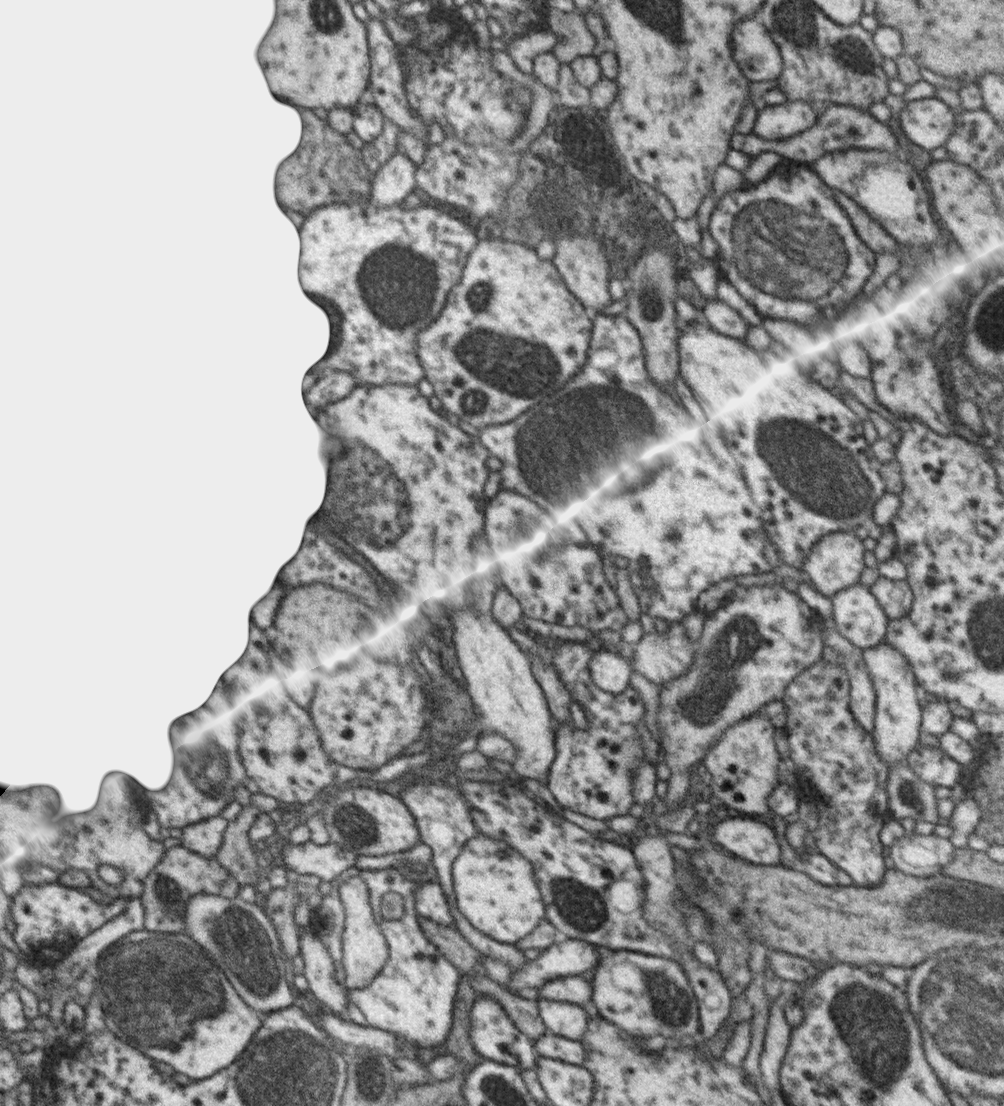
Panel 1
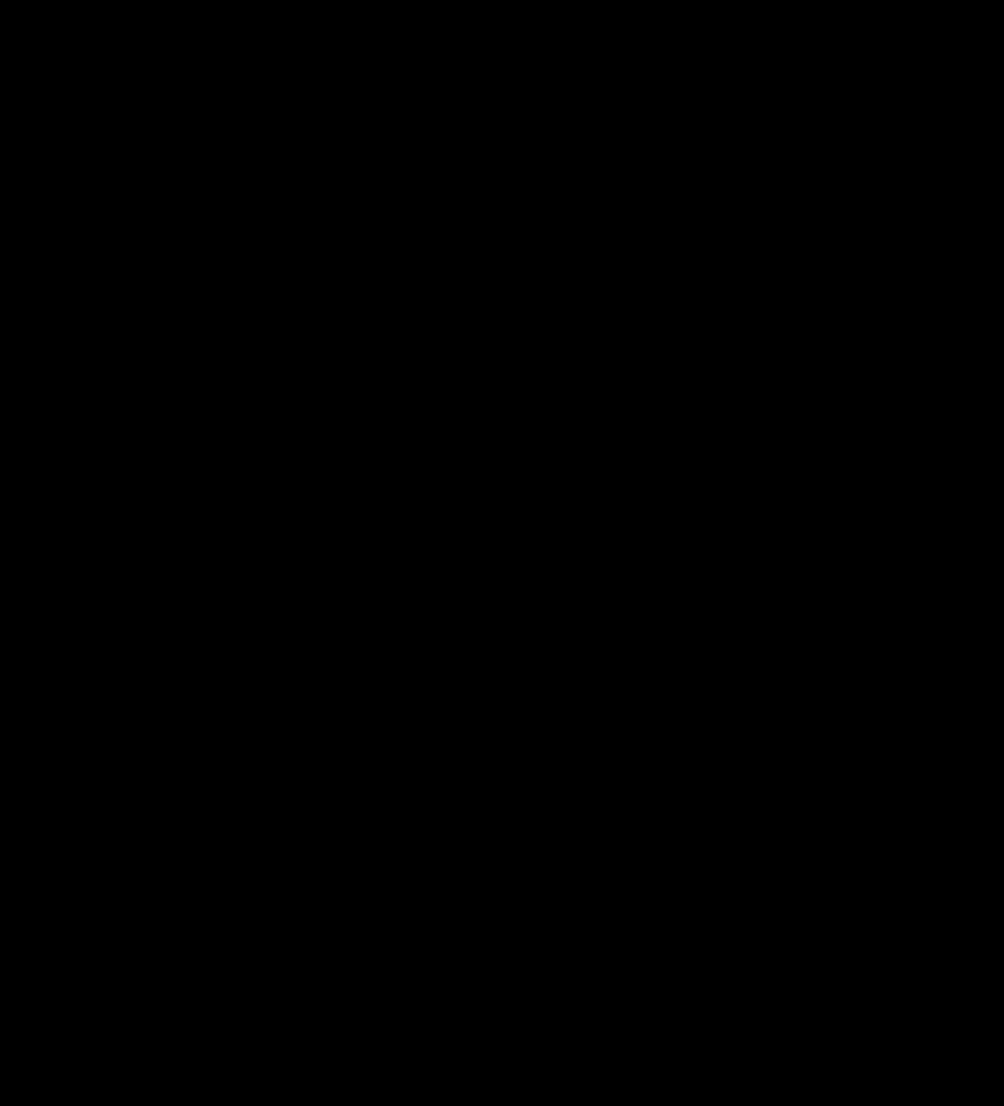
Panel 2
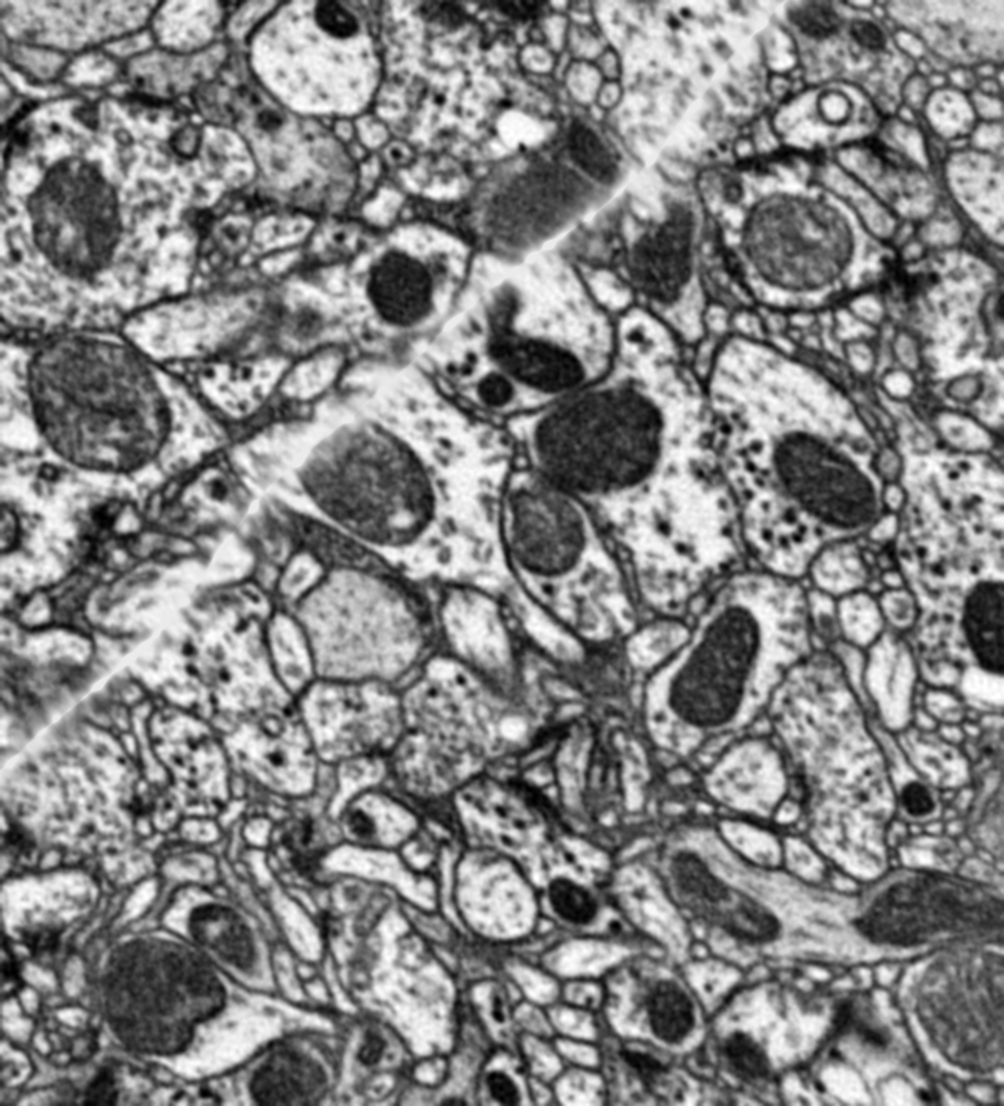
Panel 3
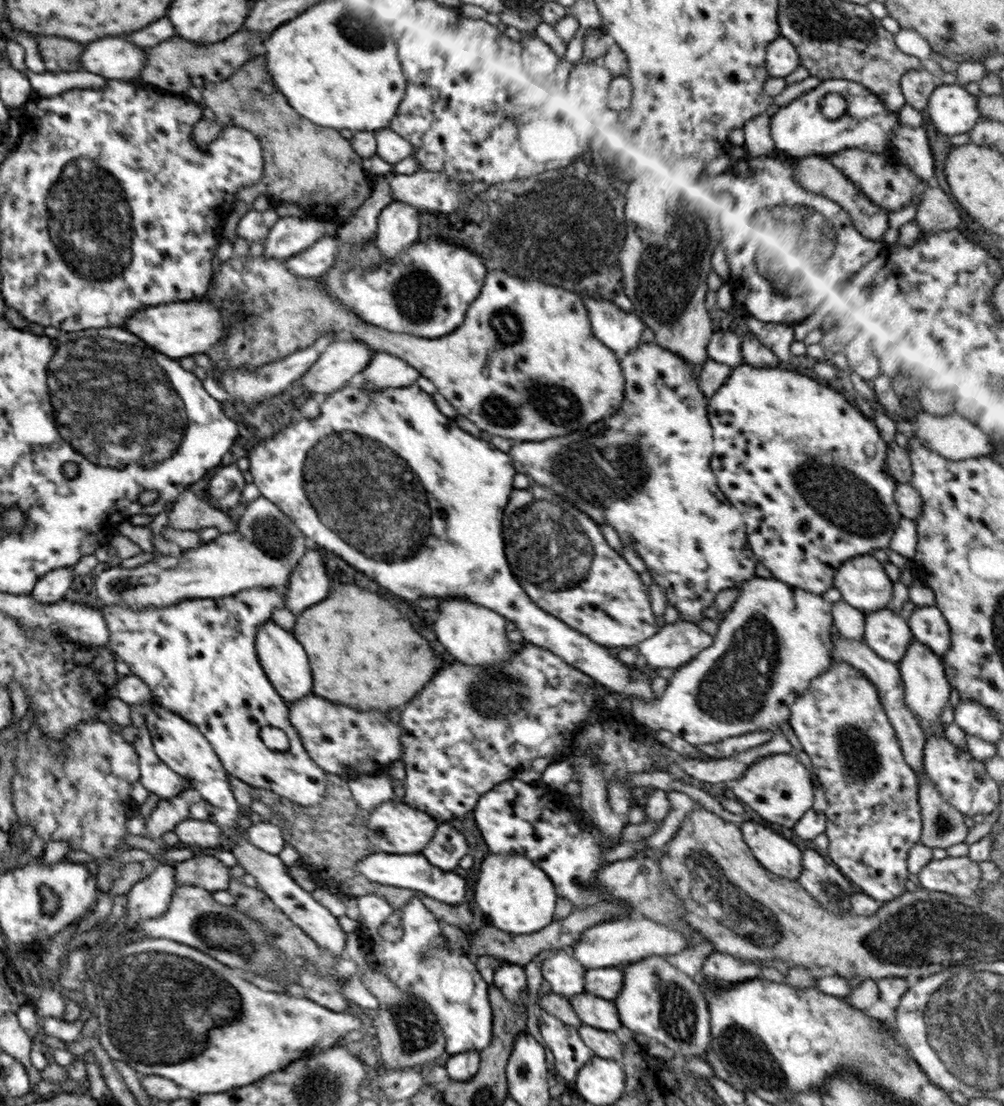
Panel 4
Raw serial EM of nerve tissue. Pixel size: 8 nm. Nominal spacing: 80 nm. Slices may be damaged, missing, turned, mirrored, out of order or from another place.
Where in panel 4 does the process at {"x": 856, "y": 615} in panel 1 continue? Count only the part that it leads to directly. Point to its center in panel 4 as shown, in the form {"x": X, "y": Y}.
{"x": 887, "y": 634}

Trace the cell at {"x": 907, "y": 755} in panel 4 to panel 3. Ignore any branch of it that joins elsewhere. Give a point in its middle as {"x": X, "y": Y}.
{"x": 854, "y": 659}

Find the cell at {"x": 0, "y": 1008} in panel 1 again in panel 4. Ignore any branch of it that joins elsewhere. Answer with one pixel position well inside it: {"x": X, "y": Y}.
{"x": 9, "y": 1031}

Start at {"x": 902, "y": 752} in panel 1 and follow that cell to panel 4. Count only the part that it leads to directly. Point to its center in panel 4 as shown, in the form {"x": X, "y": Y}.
{"x": 927, "y": 690}

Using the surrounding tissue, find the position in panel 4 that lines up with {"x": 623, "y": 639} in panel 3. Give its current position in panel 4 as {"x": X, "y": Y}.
{"x": 640, "y": 642}

